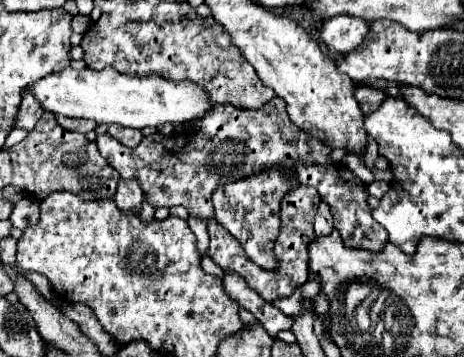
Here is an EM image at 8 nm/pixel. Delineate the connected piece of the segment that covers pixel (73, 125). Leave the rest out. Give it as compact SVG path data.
M56 117L56 121L60 123L60 127L68 131L78 131L78 133L88 133L98 127L96 121L80 121L80 119L70 119L70 117Z

